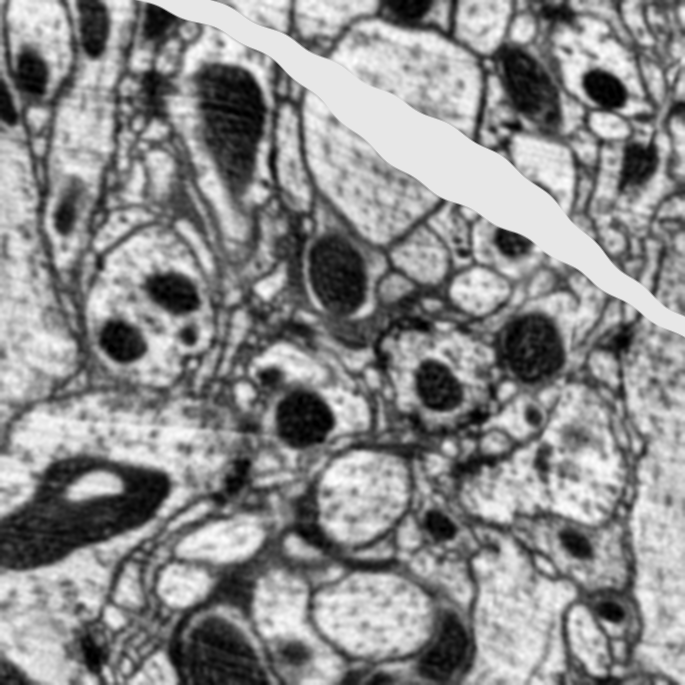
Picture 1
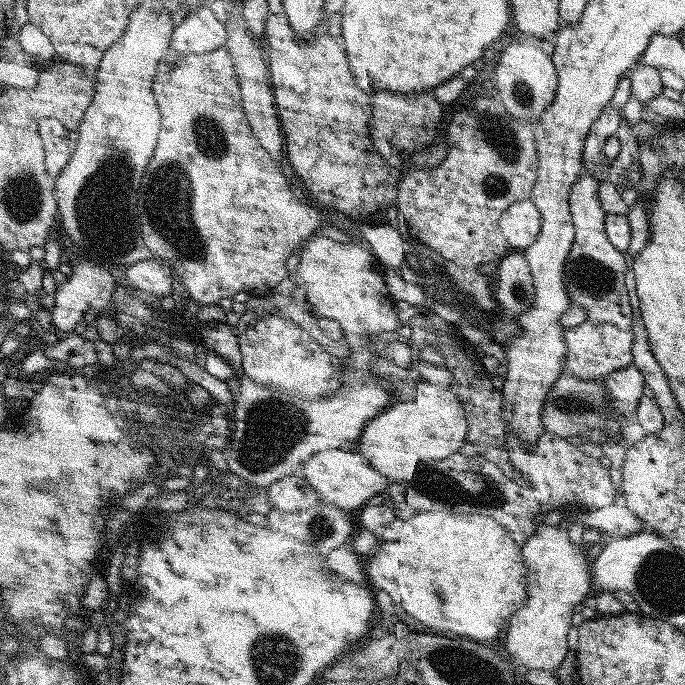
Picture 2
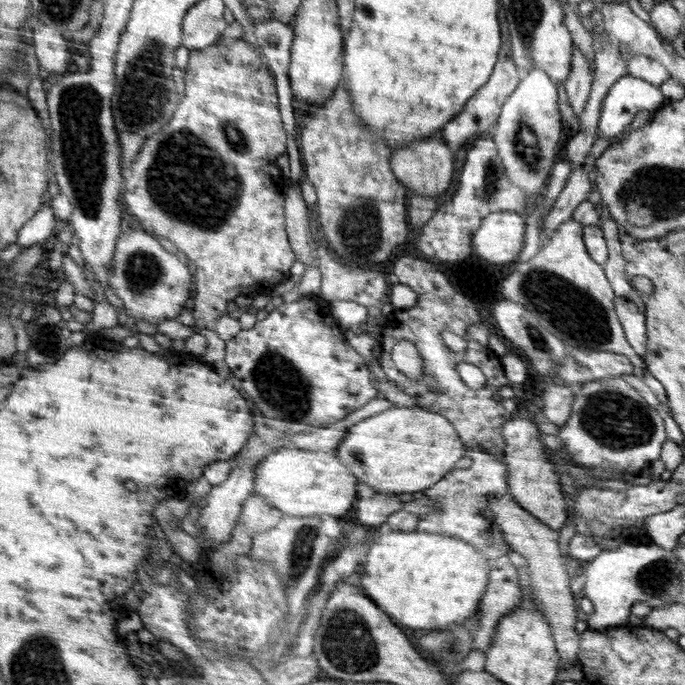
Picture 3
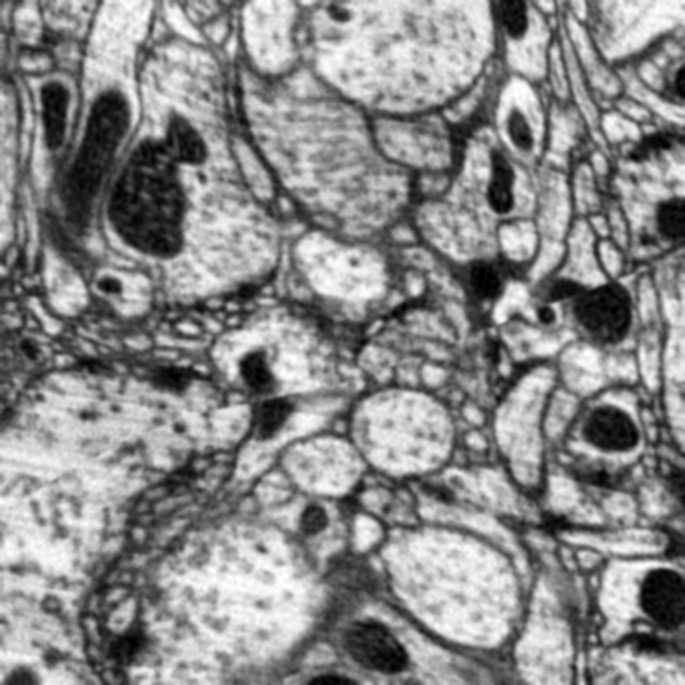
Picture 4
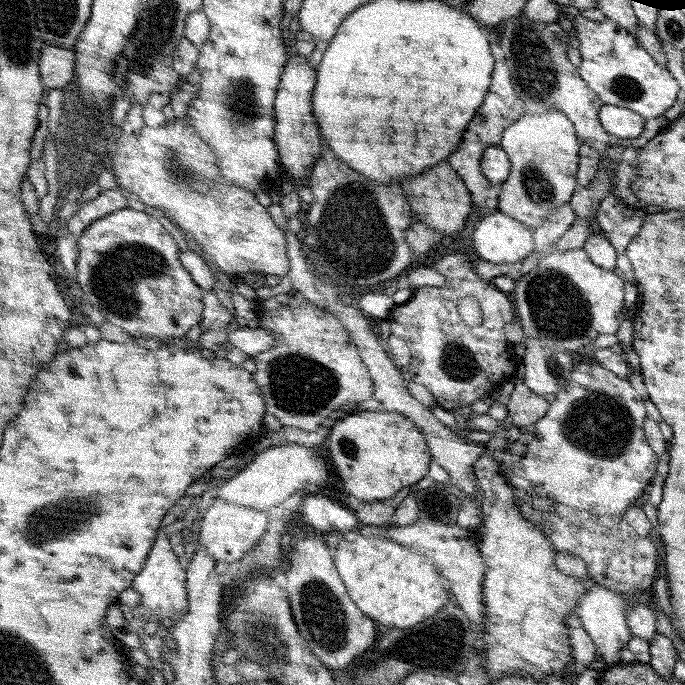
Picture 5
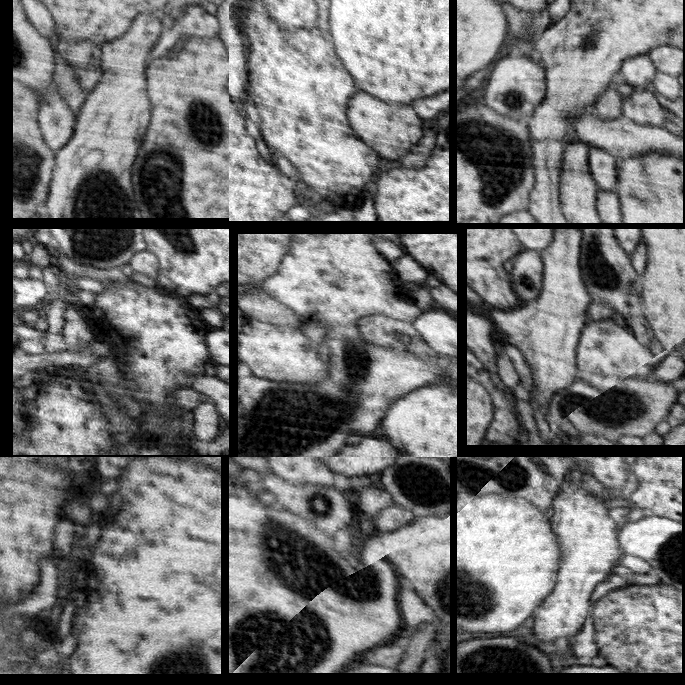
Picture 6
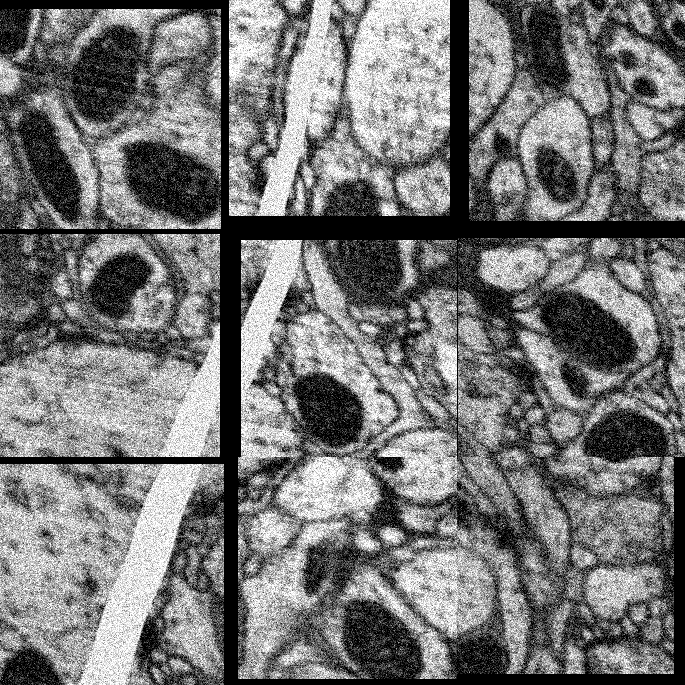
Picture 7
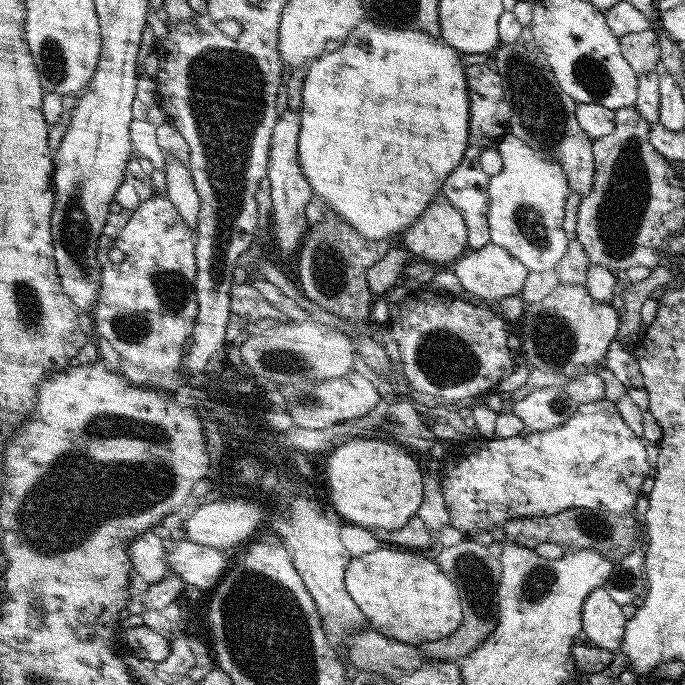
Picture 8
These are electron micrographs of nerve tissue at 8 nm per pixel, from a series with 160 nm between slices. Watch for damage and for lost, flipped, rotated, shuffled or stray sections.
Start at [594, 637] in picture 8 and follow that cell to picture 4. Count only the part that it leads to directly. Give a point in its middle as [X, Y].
[654, 589]

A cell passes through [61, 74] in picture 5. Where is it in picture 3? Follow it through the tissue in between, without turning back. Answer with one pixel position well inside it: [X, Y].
[50, 48]

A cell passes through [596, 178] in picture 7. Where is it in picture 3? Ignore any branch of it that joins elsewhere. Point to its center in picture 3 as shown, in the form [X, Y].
[626, 35]

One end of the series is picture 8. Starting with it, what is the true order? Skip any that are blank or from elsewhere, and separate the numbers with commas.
8, 1, 5, 7, 3, 4, 2, 6

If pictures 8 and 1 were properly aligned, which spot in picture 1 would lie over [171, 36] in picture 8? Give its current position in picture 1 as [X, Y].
[156, 57]

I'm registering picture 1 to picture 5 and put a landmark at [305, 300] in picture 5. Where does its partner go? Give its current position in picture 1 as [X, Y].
[306, 322]

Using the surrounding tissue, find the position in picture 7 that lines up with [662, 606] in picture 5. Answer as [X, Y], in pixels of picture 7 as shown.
[655, 589]

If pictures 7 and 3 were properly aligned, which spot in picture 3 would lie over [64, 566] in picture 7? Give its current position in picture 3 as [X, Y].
[77, 554]

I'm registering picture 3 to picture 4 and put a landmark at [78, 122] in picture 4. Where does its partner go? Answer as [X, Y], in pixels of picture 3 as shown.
[102, 121]

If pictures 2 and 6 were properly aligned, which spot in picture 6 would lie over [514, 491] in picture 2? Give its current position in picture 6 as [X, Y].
[533, 480]

